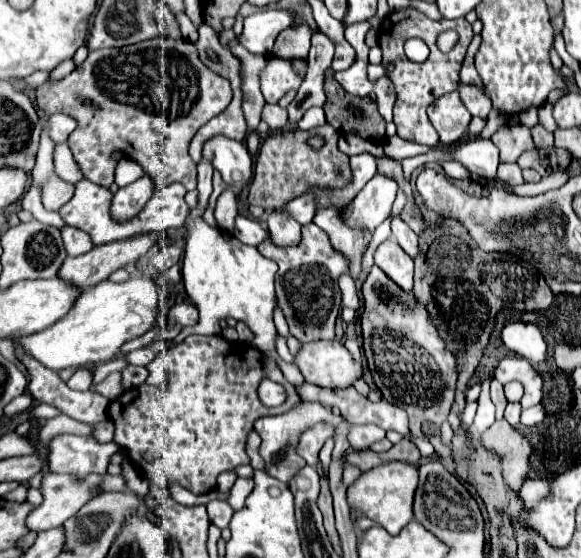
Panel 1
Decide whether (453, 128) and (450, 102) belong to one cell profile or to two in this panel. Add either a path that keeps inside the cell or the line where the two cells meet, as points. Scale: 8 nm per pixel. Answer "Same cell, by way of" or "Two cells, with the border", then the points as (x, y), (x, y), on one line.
Same cell, by way of (445, 115)

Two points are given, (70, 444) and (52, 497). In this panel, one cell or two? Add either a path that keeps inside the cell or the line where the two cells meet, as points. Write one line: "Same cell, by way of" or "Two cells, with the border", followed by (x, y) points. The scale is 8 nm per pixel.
Two cells, with the border (50, 473), (75, 474), (76, 478), (81, 478), (86, 477), (88, 474), (91, 473), (105, 474), (107, 472)

